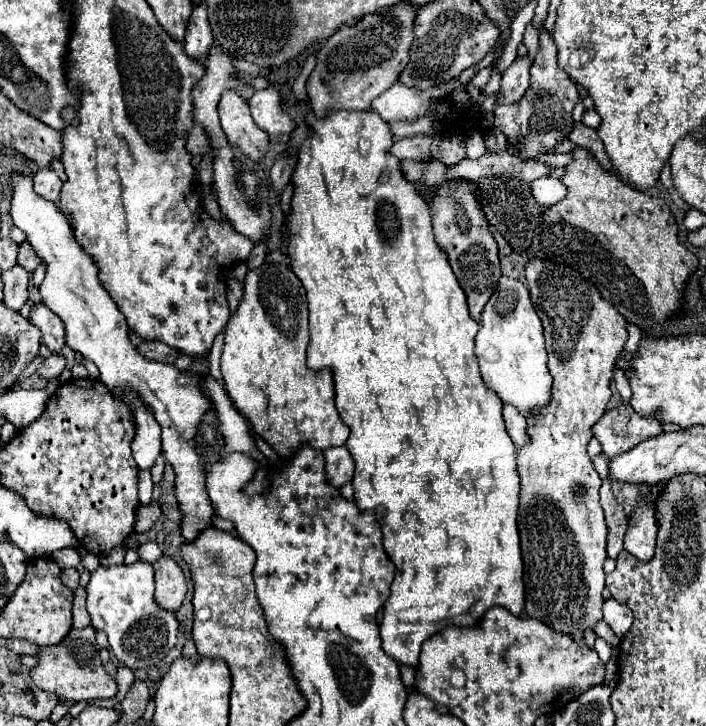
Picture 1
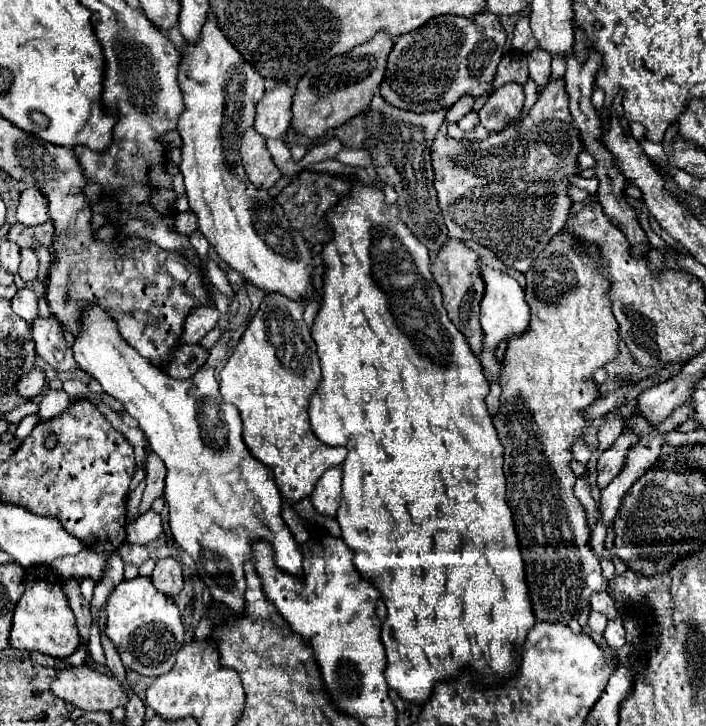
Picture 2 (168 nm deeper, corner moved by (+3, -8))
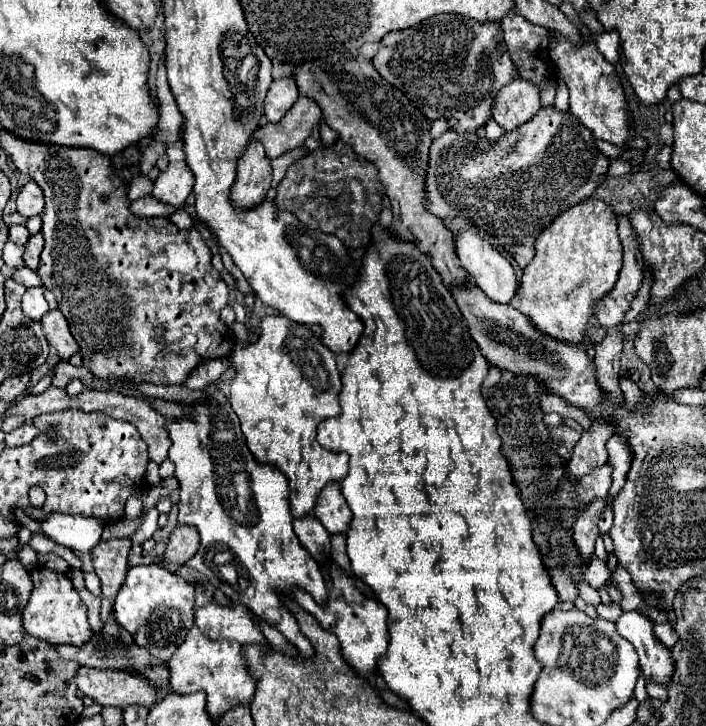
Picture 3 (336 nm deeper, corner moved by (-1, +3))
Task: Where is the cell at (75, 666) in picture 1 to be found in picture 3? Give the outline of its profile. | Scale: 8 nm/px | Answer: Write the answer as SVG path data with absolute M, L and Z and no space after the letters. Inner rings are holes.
M80 667L76 671L76 685L96 703L120 709L128 705L152 707L158 699L158 693L146 681L118 669L100 671L92 667Z

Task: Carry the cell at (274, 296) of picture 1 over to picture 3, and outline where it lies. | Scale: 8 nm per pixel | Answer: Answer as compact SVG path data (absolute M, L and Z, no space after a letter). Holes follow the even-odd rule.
M276 313L262 319L258 341L236 343L228 355L228 361L236 369L236 375L230 381L230 403L240 419L248 449L258 463L274 465L286 475L292 515L302 517L310 513L322 487L330 481L342 481L348 471L346 453L332 453L316 441L316 425L324 417L336 417L340 413L340 371L336 367L336 355L306 325L292 321L282 313Z

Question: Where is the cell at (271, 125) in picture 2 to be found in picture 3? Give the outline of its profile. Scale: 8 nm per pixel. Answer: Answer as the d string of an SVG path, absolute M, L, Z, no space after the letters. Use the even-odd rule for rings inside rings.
M292 77L276 79L270 85L266 101L264 101L264 115L266 115L266 119L270 123L280 121L288 113L288 109L294 105L296 99L298 99L296 81Z

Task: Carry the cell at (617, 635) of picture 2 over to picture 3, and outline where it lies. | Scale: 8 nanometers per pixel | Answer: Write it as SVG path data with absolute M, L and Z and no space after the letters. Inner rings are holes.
M628 611L620 615L616 629L636 649L644 677L652 677L660 685L668 685L668 677L672 675L672 657L670 651L654 639L652 623L636 611Z

